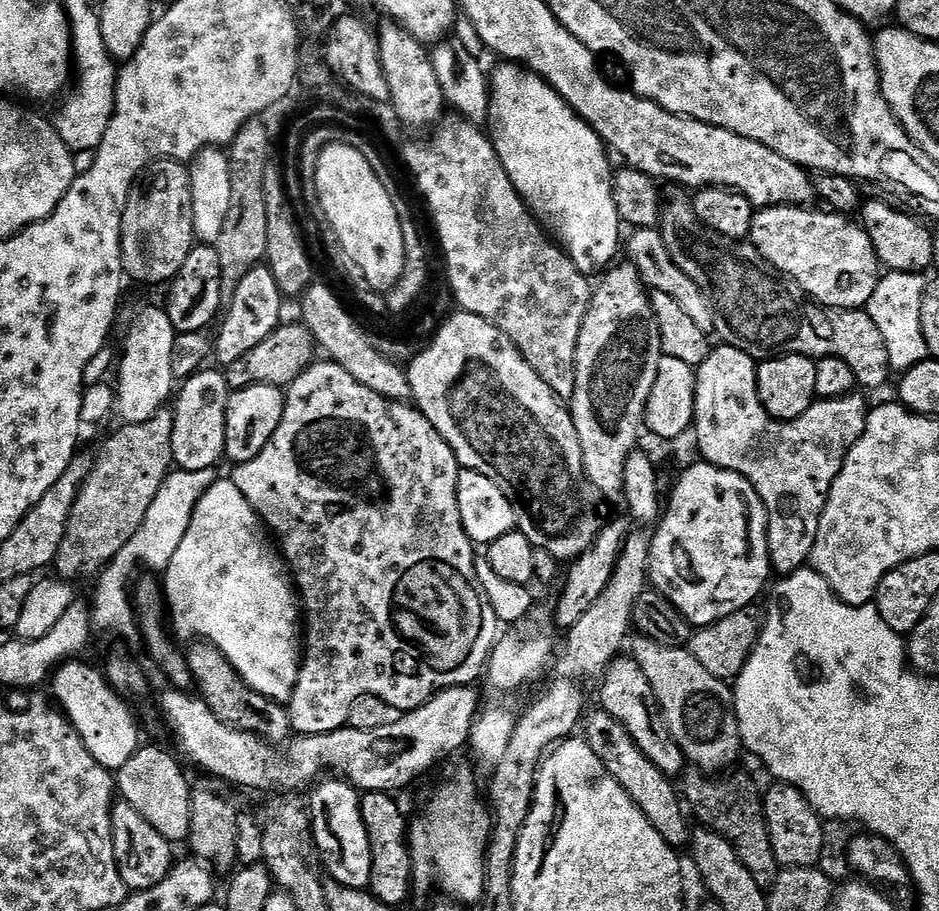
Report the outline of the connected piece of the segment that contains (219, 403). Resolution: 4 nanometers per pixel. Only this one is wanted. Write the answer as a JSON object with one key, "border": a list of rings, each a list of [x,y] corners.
{"border":[[[195,374],[185,379],[179,385],[178,395],[175,397],[173,432],[176,433],[176,453],[172,456],[180,456],[179,462],[175,464],[177,469],[184,464],[188,464],[188,471],[216,468],[219,460],[225,459],[226,410],[230,395],[228,381],[223,375],[202,375]]]}

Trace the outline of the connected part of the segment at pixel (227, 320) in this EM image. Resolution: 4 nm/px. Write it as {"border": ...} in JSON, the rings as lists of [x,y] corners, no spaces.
{"border":[[[257,266],[249,270],[246,278],[238,282],[234,294],[227,301],[228,313],[220,324],[220,333],[216,336],[216,342],[214,338],[214,356],[216,354],[221,360],[221,365],[227,366],[238,362],[242,354],[254,350],[254,346],[258,346],[262,338],[266,338],[274,329],[280,327],[282,323],[280,302],[282,302],[282,295],[270,268]]]}

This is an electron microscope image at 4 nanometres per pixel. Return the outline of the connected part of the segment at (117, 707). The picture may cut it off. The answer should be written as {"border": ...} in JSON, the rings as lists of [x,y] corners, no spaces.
{"border":[[[65,662],[56,669],[50,680],[50,689],[56,695],[59,711],[68,717],[74,730],[82,738],[86,750],[94,754],[94,758],[102,767],[118,770],[130,762],[137,748],[141,747],[140,728],[132,717],[125,701],[108,683],[99,667],[91,668],[80,662]]]}

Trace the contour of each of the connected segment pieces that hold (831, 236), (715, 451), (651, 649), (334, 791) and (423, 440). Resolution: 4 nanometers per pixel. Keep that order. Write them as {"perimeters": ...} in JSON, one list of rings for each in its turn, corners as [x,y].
{"perimeters":[[[[785,206],[782,208],[762,208],[753,215],[751,243],[761,256],[782,276],[798,282],[809,298],[825,308],[863,309],[874,294],[882,275],[882,265],[870,238],[859,223],[851,224],[847,215],[831,210],[811,212],[808,206]]],[[[721,343],[719,347],[713,347],[706,362],[702,362],[696,369],[696,444],[707,463],[736,472],[754,486],[768,512],[768,557],[772,559],[773,569],[780,574],[796,572],[812,559],[822,510],[842,470],[844,459],[866,430],[870,404],[857,394],[836,399],[817,399],[810,410],[806,410],[806,414],[796,420],[774,420],[762,406],[756,389],[757,361],[750,354],[729,344]]],[[[639,634],[631,637],[630,648],[631,644],[630,655],[638,662],[642,674],[646,674],[646,678],[652,683],[656,704],[664,716],[674,742],[684,751],[685,761],[705,774],[727,773],[729,771],[727,768],[739,758],[740,752],[742,753],[733,689],[725,681],[714,678],[710,670],[703,668],[702,662],[698,662],[698,658],[694,658],[687,647],[671,648]]],[[[324,778],[311,789],[310,817],[315,851],[320,851],[331,879],[347,888],[368,888],[372,851],[360,809],[361,793],[343,778]]],[[[313,363],[293,384],[288,385],[284,417],[278,430],[274,430],[274,438],[266,442],[258,458],[235,465],[236,473],[230,476],[238,490],[242,490],[246,502],[250,502],[252,509],[260,515],[265,529],[278,541],[279,551],[302,601],[302,616],[306,624],[308,620],[308,637],[302,640],[302,663],[296,673],[294,694],[286,705],[291,731],[301,736],[317,736],[345,727],[350,718],[350,706],[362,698],[362,694],[374,694],[374,698],[382,698],[389,709],[403,714],[412,712],[431,696],[445,692],[447,688],[475,685],[475,680],[485,675],[488,658],[498,639],[494,606],[490,606],[490,598],[486,598],[476,573],[477,549],[462,526],[462,514],[458,510],[458,478],[462,469],[456,461],[454,450],[450,450],[442,434],[434,430],[419,408],[408,402],[387,400],[385,396],[374,394],[362,386],[362,382],[350,378],[340,364],[327,363]]]]}

